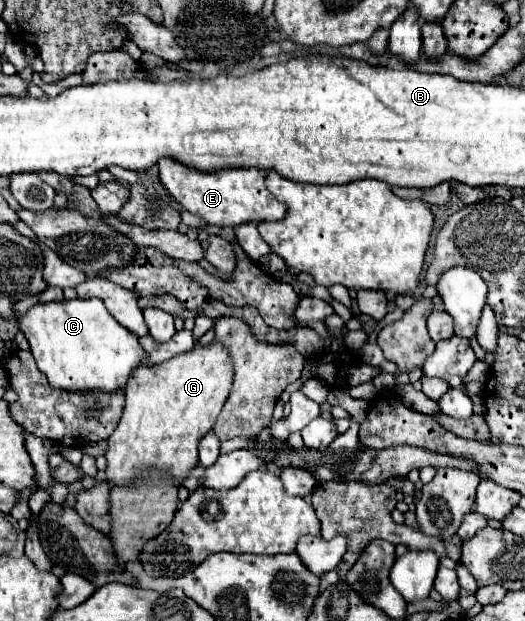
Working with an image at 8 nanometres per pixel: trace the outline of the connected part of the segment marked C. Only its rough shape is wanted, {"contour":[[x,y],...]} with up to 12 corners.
{"contour":[[100,299],[18,327],[54,389],[114,393],[146,361]]}

